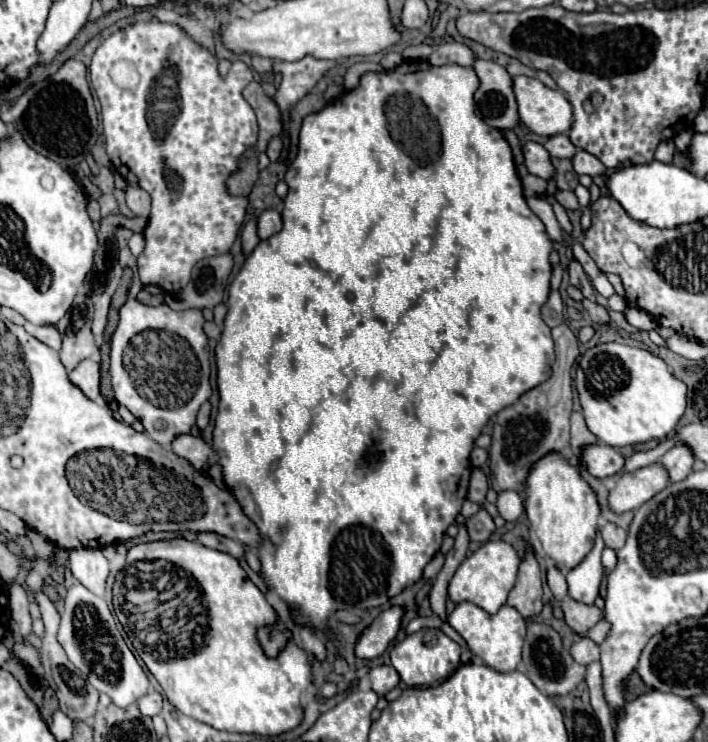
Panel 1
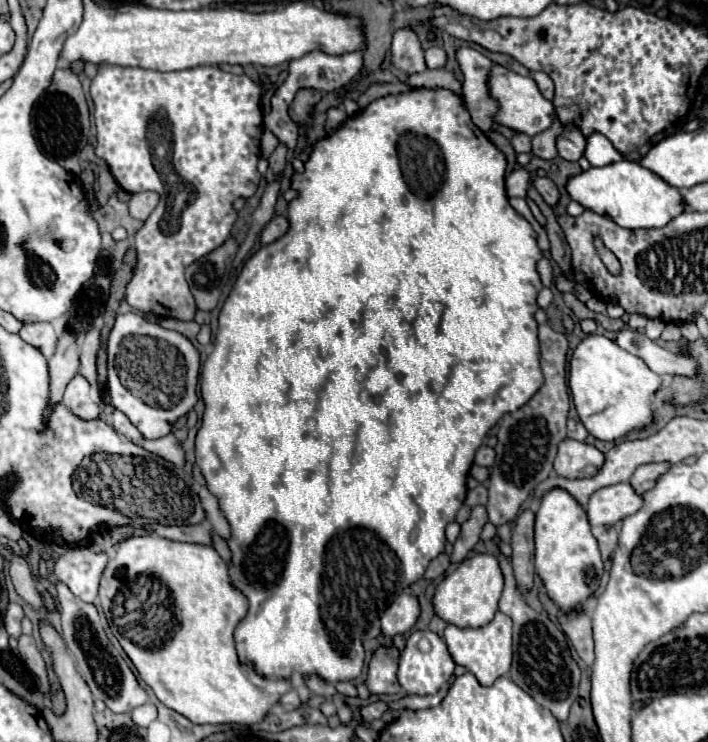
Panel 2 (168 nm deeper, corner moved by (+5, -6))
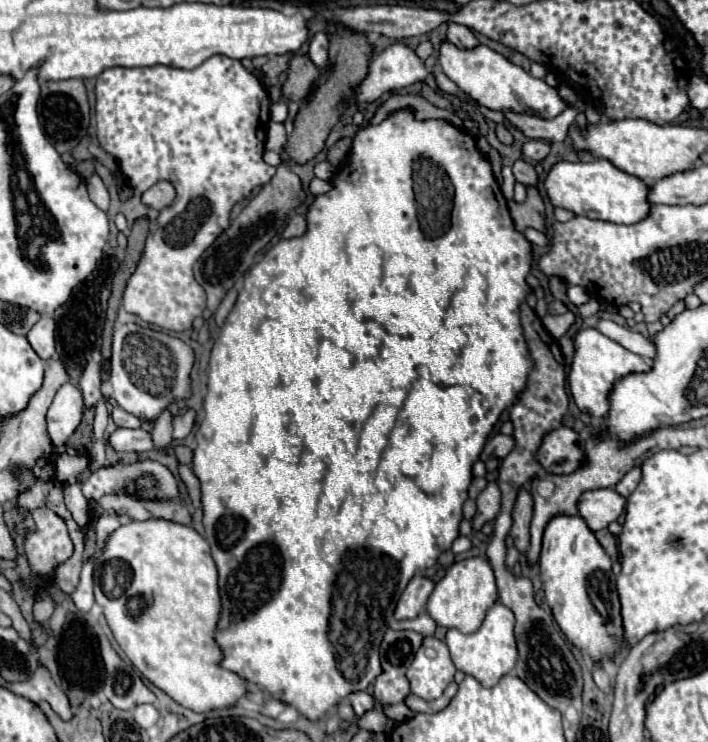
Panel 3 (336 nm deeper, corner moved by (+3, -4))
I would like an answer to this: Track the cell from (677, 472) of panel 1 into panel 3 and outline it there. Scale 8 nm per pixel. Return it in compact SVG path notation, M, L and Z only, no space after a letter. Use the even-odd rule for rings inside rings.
M633 468L633 470L629 470L629 472L627 472L619 482L617 482L615 492L619 492L621 496L627 498L627 496L637 488L639 480L641 480L641 470L639 470L639 468Z

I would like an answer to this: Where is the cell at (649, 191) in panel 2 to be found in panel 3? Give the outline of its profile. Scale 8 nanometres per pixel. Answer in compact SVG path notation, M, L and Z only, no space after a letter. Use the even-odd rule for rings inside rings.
M595 160L595 162L557 162L545 176L545 190L553 206L565 208L577 216L607 220L615 224L635 224L649 214L647 192L649 186L615 168L609 160Z

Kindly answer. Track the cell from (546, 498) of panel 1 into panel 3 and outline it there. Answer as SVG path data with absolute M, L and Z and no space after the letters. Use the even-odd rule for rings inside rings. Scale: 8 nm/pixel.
M555 516L543 536L543 550L539 558L545 600L553 612L555 622L591 662L623 660L629 652L623 638L623 618L619 594L615 590L615 574L611 574L611 558L599 546L595 534L587 528L581 516Z

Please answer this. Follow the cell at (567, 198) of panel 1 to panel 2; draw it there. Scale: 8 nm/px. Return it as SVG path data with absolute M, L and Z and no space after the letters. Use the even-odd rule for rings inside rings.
M533 178L531 182L533 182L533 186L537 188L537 192L543 196L543 200L549 206L557 206L557 202L559 202L559 190L557 190L557 186L549 178Z

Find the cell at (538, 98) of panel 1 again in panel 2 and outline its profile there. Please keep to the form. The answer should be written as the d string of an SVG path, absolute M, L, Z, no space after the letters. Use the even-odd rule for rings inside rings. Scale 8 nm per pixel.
M493 66L491 78L489 78L489 90L491 90L491 96L499 102L499 112L495 116L499 124L515 132L523 132L527 136L535 136L553 124L553 118L555 118L553 104L547 98L543 98L533 78L519 76L503 66Z

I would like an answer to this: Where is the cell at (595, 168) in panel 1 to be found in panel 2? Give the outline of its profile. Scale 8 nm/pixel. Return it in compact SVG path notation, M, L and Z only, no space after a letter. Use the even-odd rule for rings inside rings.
M565 128L557 140L557 150L561 158L569 162L577 162L585 154L585 138L581 136L579 130Z

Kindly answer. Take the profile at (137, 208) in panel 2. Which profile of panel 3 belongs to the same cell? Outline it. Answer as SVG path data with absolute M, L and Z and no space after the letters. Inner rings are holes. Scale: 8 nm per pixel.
M161 180L155 186L151 186L145 194L143 194L143 202L155 210L163 210L165 206L169 206L175 198L175 188L171 186L171 182Z

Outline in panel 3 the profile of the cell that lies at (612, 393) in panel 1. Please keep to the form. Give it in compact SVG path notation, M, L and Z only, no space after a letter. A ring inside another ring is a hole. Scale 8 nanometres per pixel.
M595 328L579 330L577 336L573 338L573 342L575 342L575 354L573 354L571 370L567 376L571 396L573 396L575 404L579 406L579 410L591 414L593 418L605 418L609 412L609 398L607 396L609 396L613 384L631 372L649 370L649 362L645 358L629 352L627 348L623 348L615 340L603 336Z

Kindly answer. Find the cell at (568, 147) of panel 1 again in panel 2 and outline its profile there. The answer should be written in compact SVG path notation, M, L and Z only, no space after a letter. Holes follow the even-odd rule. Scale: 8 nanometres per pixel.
M555 113L555 122L551 124L551 128L533 136L533 154L543 160L553 160L557 156L557 136L561 136L561 128L563 126Z

